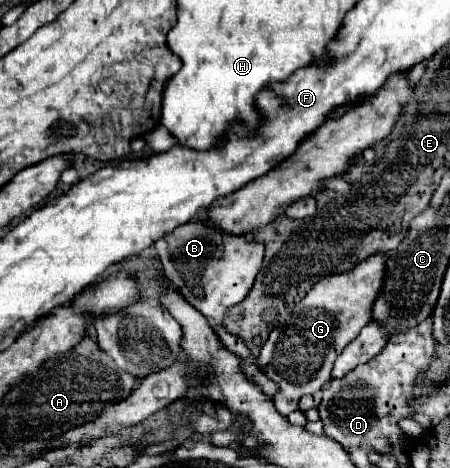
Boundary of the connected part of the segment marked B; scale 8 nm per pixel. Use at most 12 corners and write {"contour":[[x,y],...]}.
{"contour":[[205,220],[155,242],[163,272],[253,362],[221,322],[249,294],[265,246]]}

